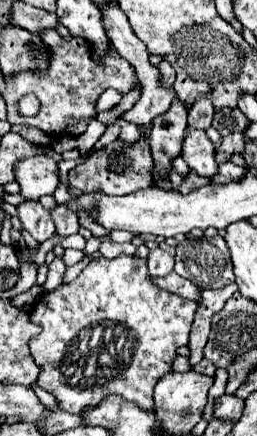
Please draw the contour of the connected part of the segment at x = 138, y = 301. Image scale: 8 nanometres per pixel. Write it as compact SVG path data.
M127 255L115 259L93 259L77 279L63 283L51 293L43 293L29 315L31 321L41 327L41 333L29 341L33 359L41 367L37 385L57 399L59 409L79 413L89 403L115 393L131 403L139 403L139 407L147 411L153 411L153 387L171 371L177 347L187 345L195 301L155 287L145 263L145 259Z

